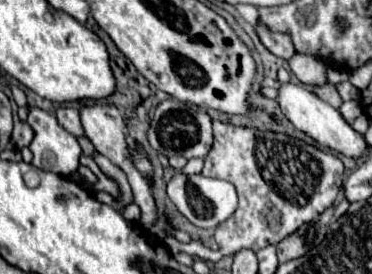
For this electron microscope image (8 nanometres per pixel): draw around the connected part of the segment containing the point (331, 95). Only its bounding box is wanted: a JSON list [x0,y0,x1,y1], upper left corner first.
[314,83,342,109]

